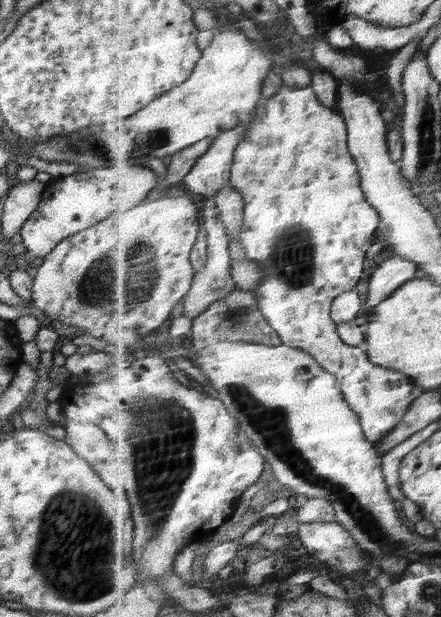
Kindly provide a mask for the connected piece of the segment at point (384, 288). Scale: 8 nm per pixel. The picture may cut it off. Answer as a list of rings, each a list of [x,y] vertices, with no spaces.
[[[394,255],[374,268],[370,275],[370,287],[367,301],[368,311],[366,316],[372,317],[372,311],[383,301],[386,301],[394,291],[398,291],[402,285],[408,283],[410,279],[416,277],[420,269],[420,263],[406,259],[404,256]]]

